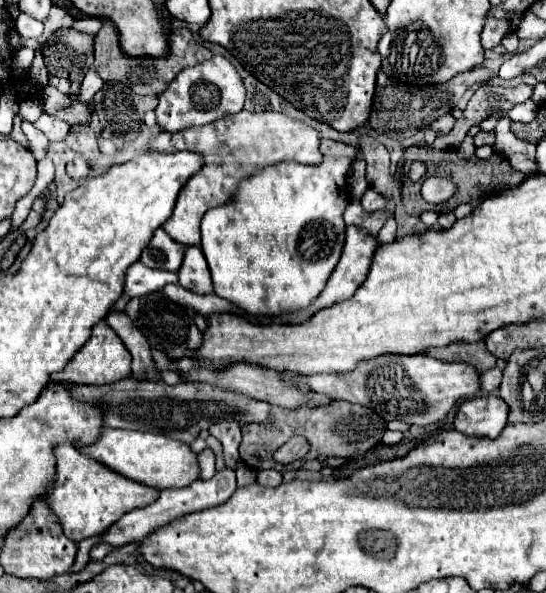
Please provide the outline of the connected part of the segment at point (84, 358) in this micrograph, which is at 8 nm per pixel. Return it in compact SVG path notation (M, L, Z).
M100 321L94 325L90 339L76 351L76 355L66 363L66 367L60 373L50 375L50 379L78 383L78 385L108 385L130 377L130 363L132 363L132 357L124 347L124 343L104 321Z

